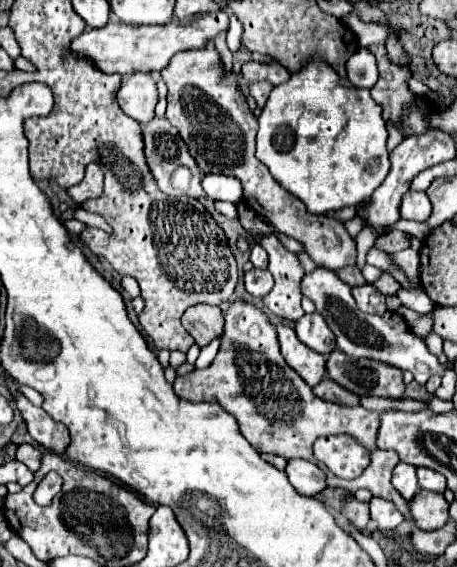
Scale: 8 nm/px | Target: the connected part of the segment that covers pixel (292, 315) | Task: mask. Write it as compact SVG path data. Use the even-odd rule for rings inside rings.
M264 236L258 240L258 244L268 252L270 256L268 270L276 280L274 288L262 302L276 316L296 322L298 318L304 316L304 310L300 306L300 300L302 300L300 282L304 276L304 268L298 256L288 252L276 236Z

